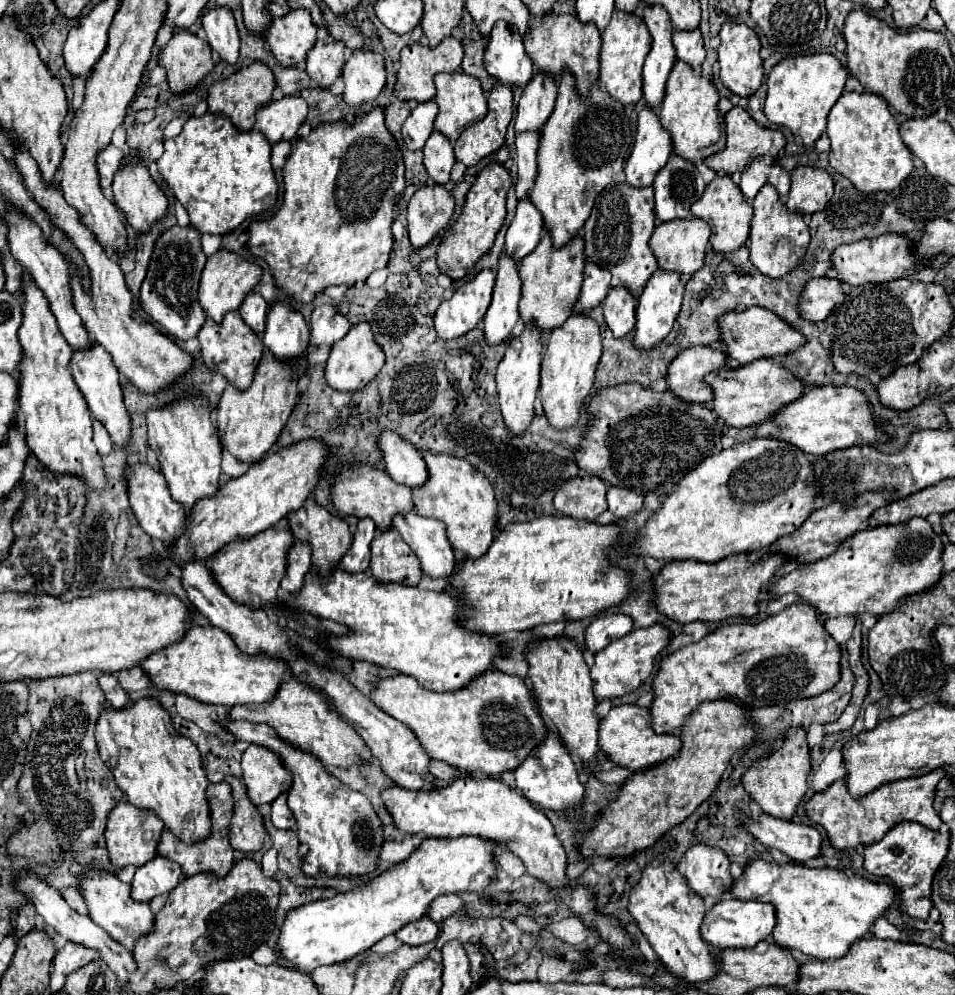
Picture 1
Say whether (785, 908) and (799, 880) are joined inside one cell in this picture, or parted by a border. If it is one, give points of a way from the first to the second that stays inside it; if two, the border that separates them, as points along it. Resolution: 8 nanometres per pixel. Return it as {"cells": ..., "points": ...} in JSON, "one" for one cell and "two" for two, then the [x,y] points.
{"cells":"one","points":[[792,897]]}

